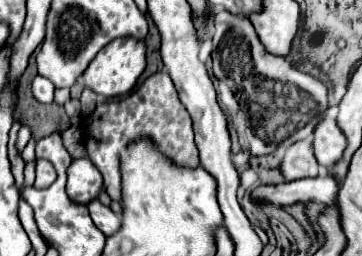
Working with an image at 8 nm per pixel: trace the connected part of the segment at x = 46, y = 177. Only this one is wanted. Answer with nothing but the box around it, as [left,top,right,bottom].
[34,159,56,189]

